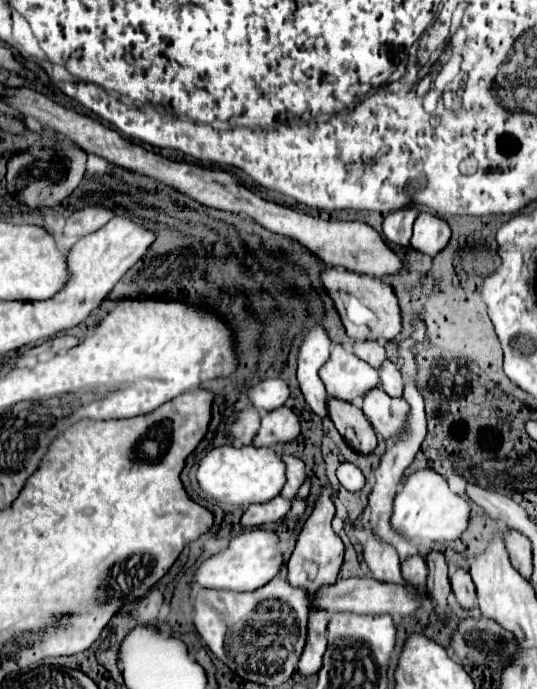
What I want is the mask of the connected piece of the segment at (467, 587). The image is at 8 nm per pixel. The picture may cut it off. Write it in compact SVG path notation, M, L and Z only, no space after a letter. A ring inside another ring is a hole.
M454 569L450 575L450 585L452 585L452 591L460 605L464 605L466 609L476 605L476 589L474 589L474 583L472 583L472 577L468 571Z

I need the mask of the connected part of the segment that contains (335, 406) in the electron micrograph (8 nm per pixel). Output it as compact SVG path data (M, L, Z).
M330 399L328 401L328 411L330 411L330 419L334 421L342 439L346 439L346 443L356 453L370 455L376 449L378 441L376 441L374 427L364 417L360 407L352 405L352 403L346 403L346 401Z

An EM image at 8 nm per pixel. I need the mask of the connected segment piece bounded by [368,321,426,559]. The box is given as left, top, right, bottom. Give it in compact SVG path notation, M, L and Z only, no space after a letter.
M414 321L414 335L410 337L410 345L402 345L400 347L400 355L402 355L402 367L400 367L400 373L406 377L406 393L404 393L404 399L410 403L412 411L410 411L410 421L406 423L406 437L400 437L398 441L394 441L394 445L382 455L382 461L380 461L380 467L376 469L376 483L372 487L372 493L368 497L368 505L370 505L370 525L374 529L374 533L396 547L400 559L406 559L408 555L414 555L418 553L416 545L410 543L410 539L406 539L402 533L396 533L396 529L392 527L390 523L390 517L392 517L392 501L396 497L396 489L398 489L398 483L402 481L402 475L406 471L406 467L414 461L414 455L418 453L424 437L426 437L426 415L424 415L424 399L420 395L420 391L416 389L414 381L416 381L416 361L414 361L414 343L418 341L424 341L424 325L420 321Z

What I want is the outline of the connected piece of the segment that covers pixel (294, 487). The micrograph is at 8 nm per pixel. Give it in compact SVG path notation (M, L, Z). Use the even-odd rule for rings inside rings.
M284 455L282 457L286 461L286 485L282 489L282 497L286 501L292 501L300 489L300 485L304 483L306 479L306 471L304 471L304 463L296 457L290 457L290 455Z

